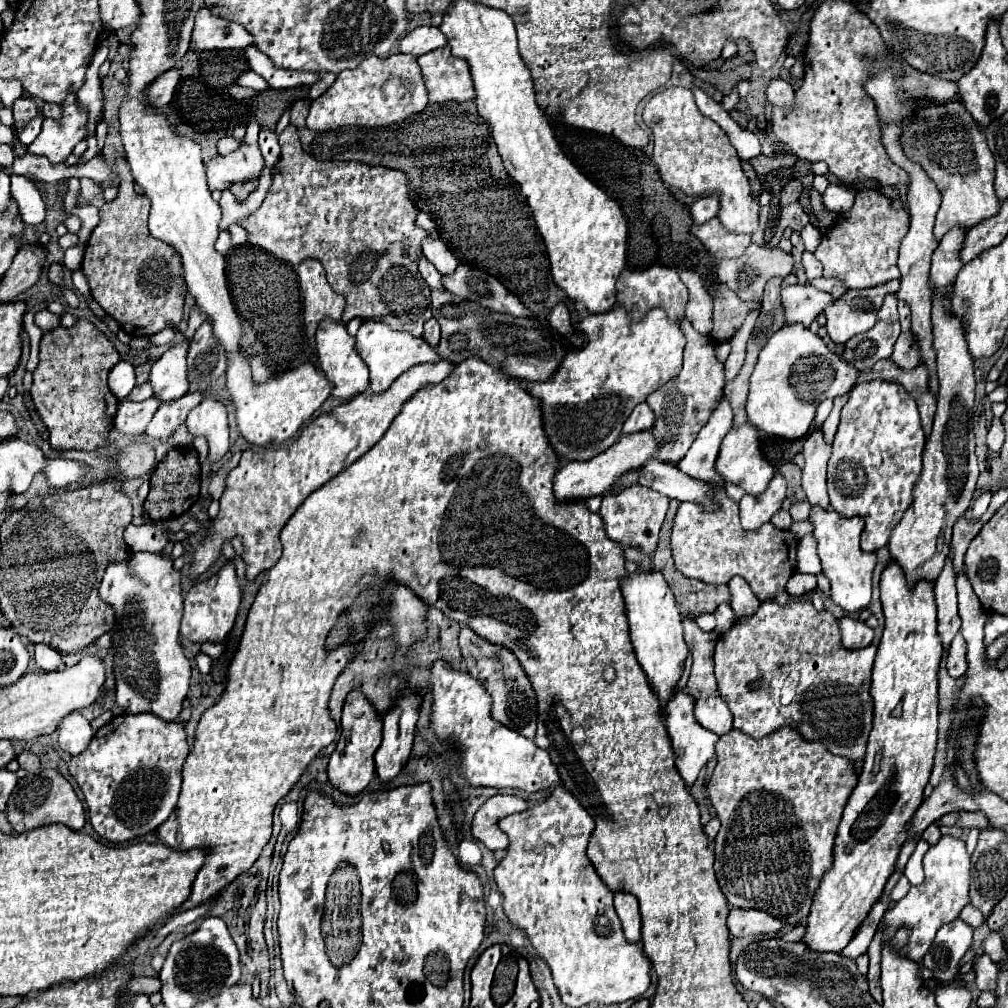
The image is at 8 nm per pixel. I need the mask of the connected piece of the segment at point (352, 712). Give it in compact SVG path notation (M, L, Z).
M352 691L346 697L342 721L340 721L340 739L336 743L334 753L328 763L328 779L334 789L348 797L356 797L362 793L368 783L374 779L374 753L382 741L382 719L374 711L374 707L366 701L366 697L358 691Z

